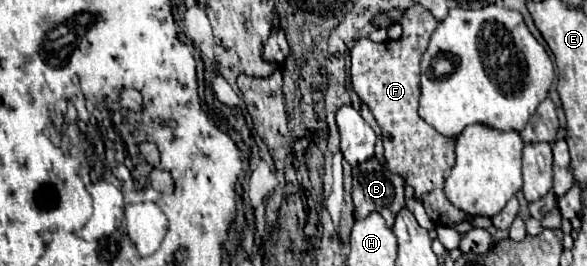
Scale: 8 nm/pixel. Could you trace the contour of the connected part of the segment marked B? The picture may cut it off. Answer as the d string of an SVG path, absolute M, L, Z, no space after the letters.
M375 158L353 168L353 204L355 214L365 218L369 212L379 212L391 228L397 212L405 206L405 180L391 174Z

